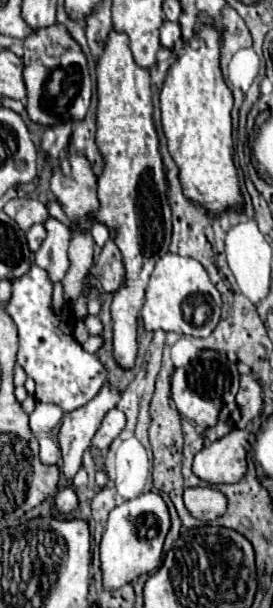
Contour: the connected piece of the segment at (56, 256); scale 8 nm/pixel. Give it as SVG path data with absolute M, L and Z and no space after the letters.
M48 217L44 221L46 229L46 239L42 241L40 249L36 251L36 265L46 269L52 277L52 281L62 281L68 267L70 267L70 257L68 257L68 245L72 239L72 233L68 233L68 227L58 221L56 217Z

